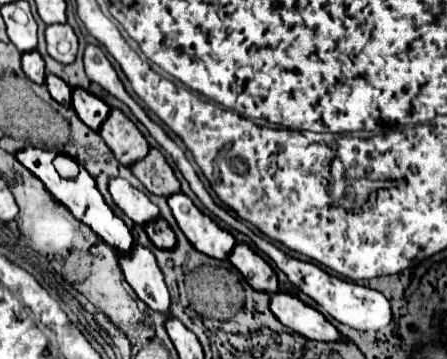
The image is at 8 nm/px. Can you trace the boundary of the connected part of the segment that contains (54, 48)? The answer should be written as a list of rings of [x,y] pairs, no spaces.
[[[47,25],[45,29],[47,53],[59,63],[73,63],[77,55],[77,37],[71,25]]]

